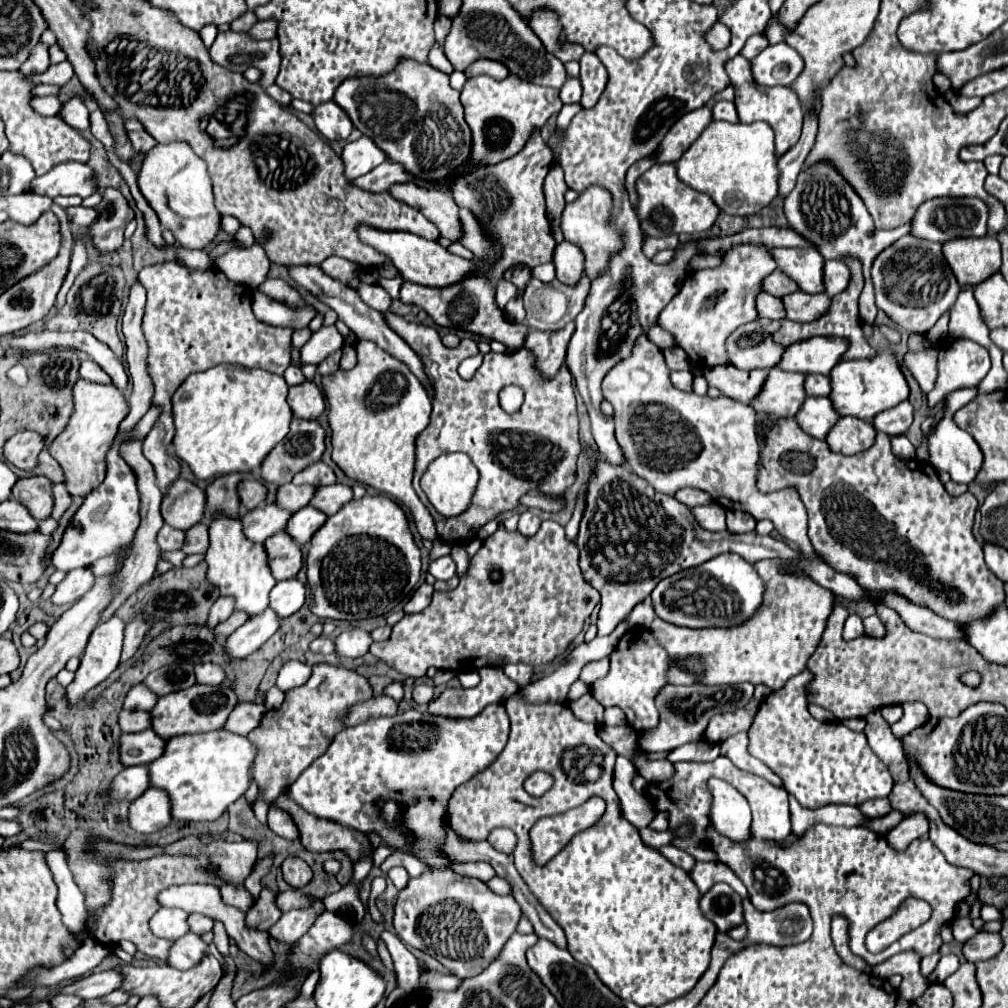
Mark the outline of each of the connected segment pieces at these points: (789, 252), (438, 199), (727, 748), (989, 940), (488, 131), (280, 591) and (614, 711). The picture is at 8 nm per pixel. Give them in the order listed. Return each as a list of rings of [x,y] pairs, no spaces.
[[[774,248],[772,254],[776,254],[778,268],[796,280],[802,292],[824,292],[824,258],[816,248]]]
[[[406,184],[392,186],[390,194],[420,210],[428,220],[432,220],[438,226],[440,234],[450,242],[458,242],[462,238],[462,222],[458,216],[460,208],[448,192],[444,194],[440,190],[428,190],[416,184]]]
[[[747,732],[735,734],[721,744],[721,755],[730,758],[740,770],[746,770],[746,772],[752,772],[756,776],[762,776],[768,782],[772,782],[774,786],[782,786],[782,780],[768,766],[764,766],[758,758],[750,755],[748,744]]]
[[[978,932],[964,944],[964,956],[968,962],[994,958],[1002,950],[1002,936],[992,932]]]
[[[508,74],[504,82],[496,82],[488,76],[470,78],[462,90],[462,104],[466,124],[472,130],[472,150],[468,162],[464,168],[460,168],[460,174],[468,174],[472,168],[494,166],[512,158],[526,146],[528,138],[562,108],[558,90],[534,86],[520,78],[512,78],[512,74]]]
[[[282,580],[270,592],[270,606],[280,618],[288,618],[302,608],[306,600],[306,588],[300,580]]]
[[[606,708],[604,718],[606,718],[606,726],[626,726],[626,718],[620,708]]]

